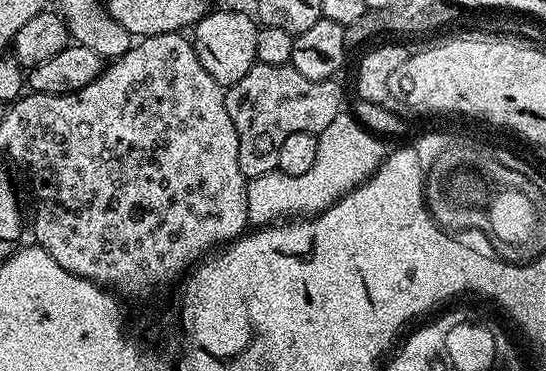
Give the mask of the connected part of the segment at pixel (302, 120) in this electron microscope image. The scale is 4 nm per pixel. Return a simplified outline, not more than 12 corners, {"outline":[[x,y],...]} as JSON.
{"outline":[[256,62],[225,94],[250,180],[345,106],[330,78]]}

